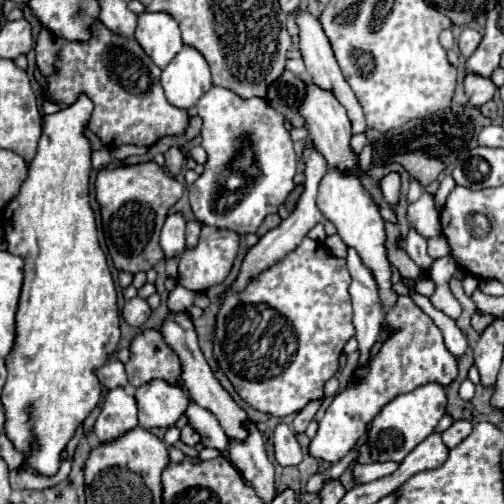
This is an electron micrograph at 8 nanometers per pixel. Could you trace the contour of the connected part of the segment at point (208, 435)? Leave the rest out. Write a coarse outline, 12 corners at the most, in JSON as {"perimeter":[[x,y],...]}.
{"perimeter":[[196,402],[188,406],[190,426],[202,446],[220,452],[228,446],[220,422]]}

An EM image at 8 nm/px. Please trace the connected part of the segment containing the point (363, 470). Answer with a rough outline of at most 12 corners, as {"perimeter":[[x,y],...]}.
{"perimeter":[[396,462],[354,464],[356,484],[368,484],[392,474]]}

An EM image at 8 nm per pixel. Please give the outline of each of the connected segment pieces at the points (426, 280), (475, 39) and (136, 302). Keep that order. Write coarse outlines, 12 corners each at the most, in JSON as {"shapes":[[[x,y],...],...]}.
{"shapes":[[[422,272],[416,290],[424,296],[436,292],[436,284],[426,272]],[[464,28],[458,38],[462,56],[468,56],[478,48],[482,34]],[[142,298],[126,302],[122,316],[130,326],[150,318],[150,306]]]}

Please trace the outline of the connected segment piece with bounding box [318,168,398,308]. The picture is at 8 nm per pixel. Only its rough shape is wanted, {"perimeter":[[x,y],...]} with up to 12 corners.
{"perimeter":[[330,168],[318,208],[372,270],[384,308],[390,288],[384,220],[360,176]]}

